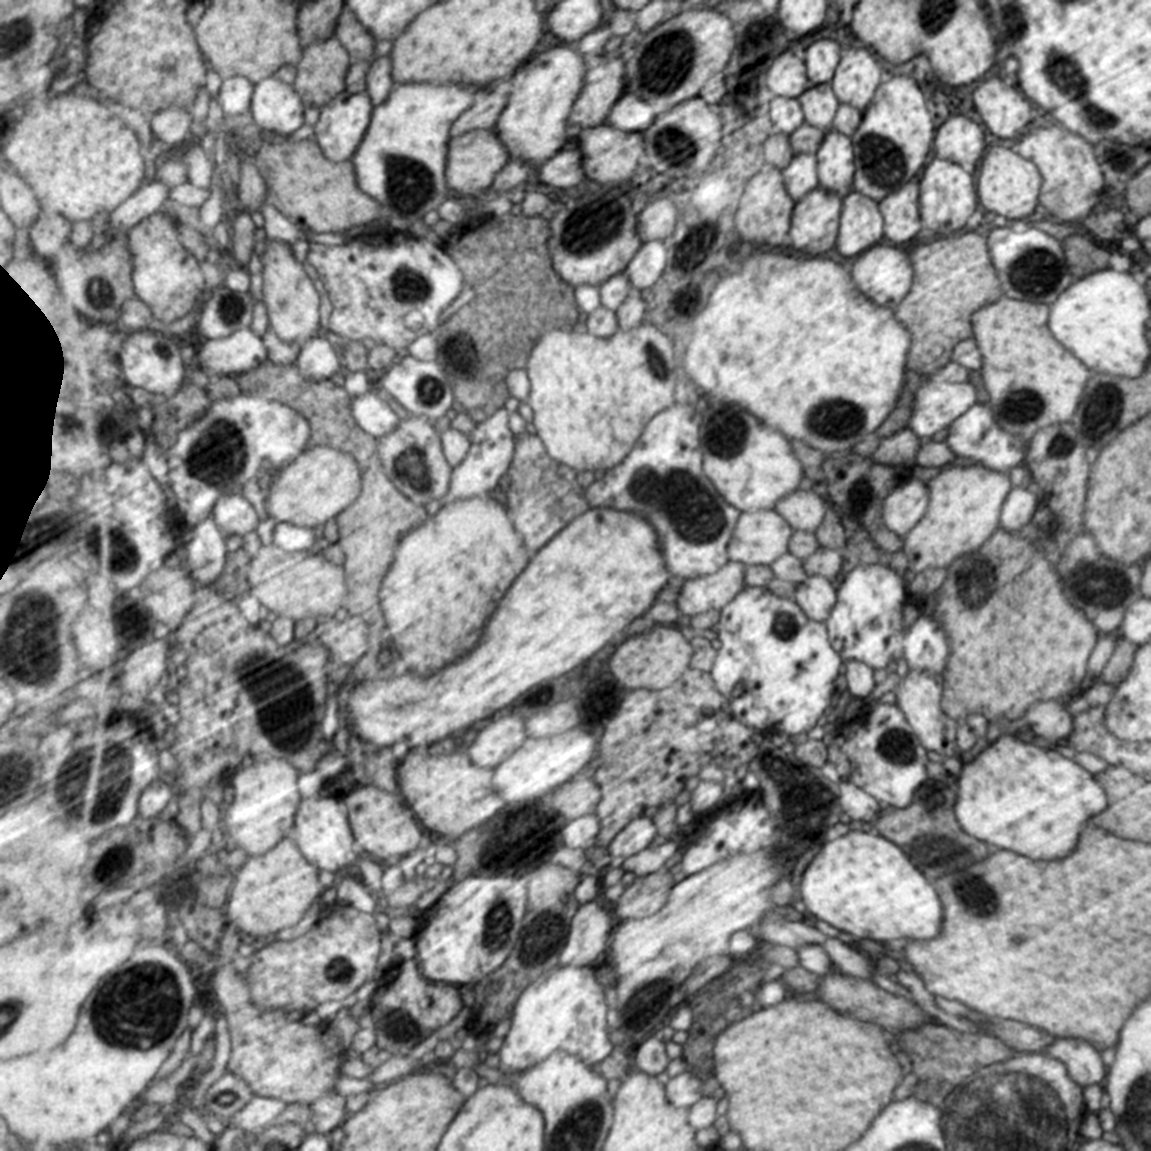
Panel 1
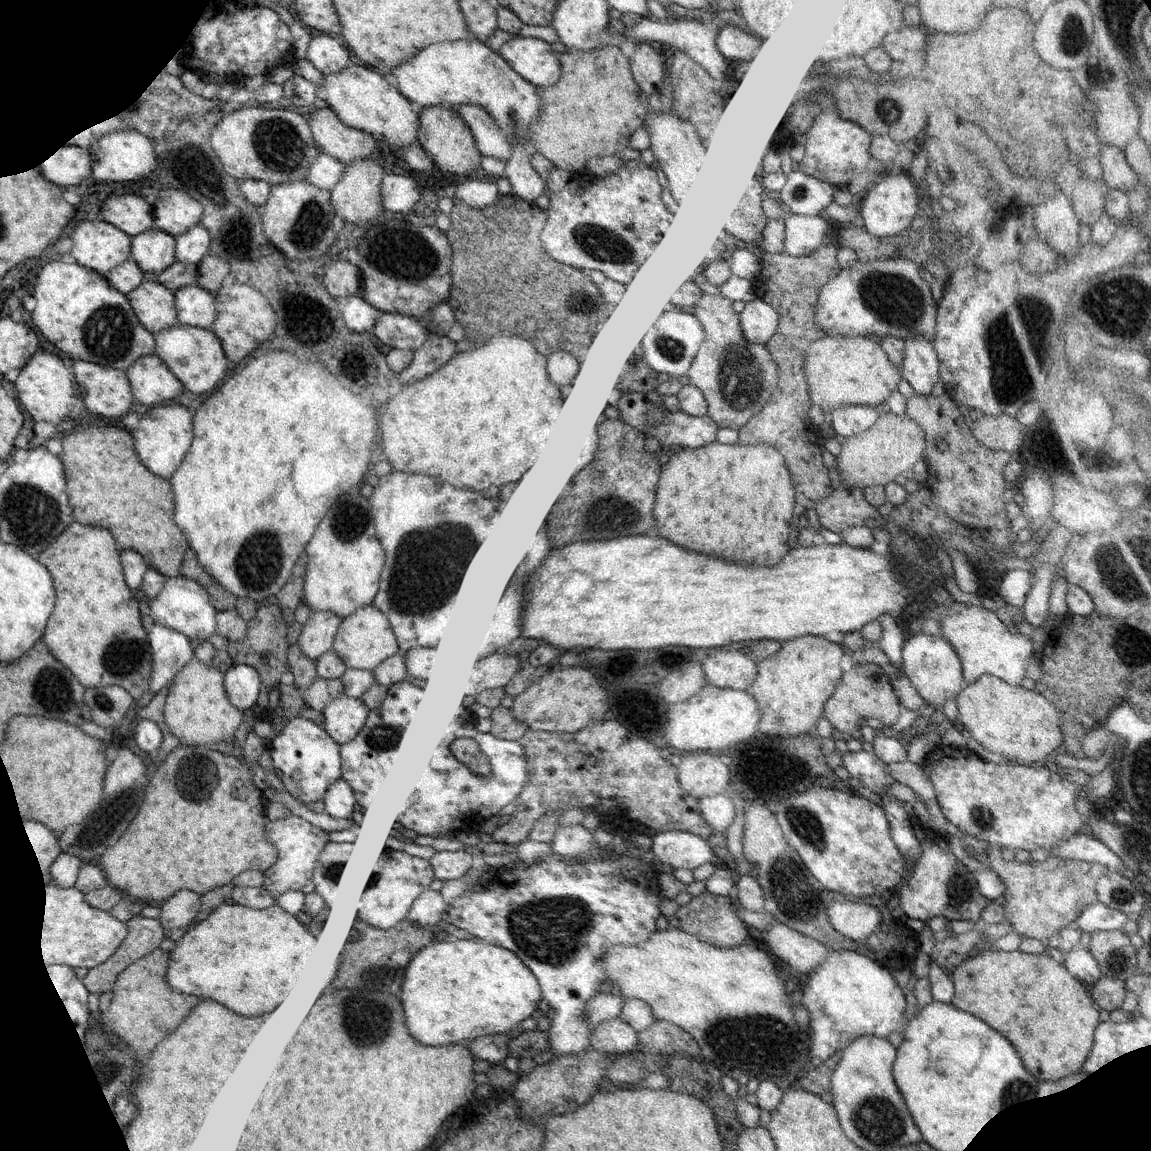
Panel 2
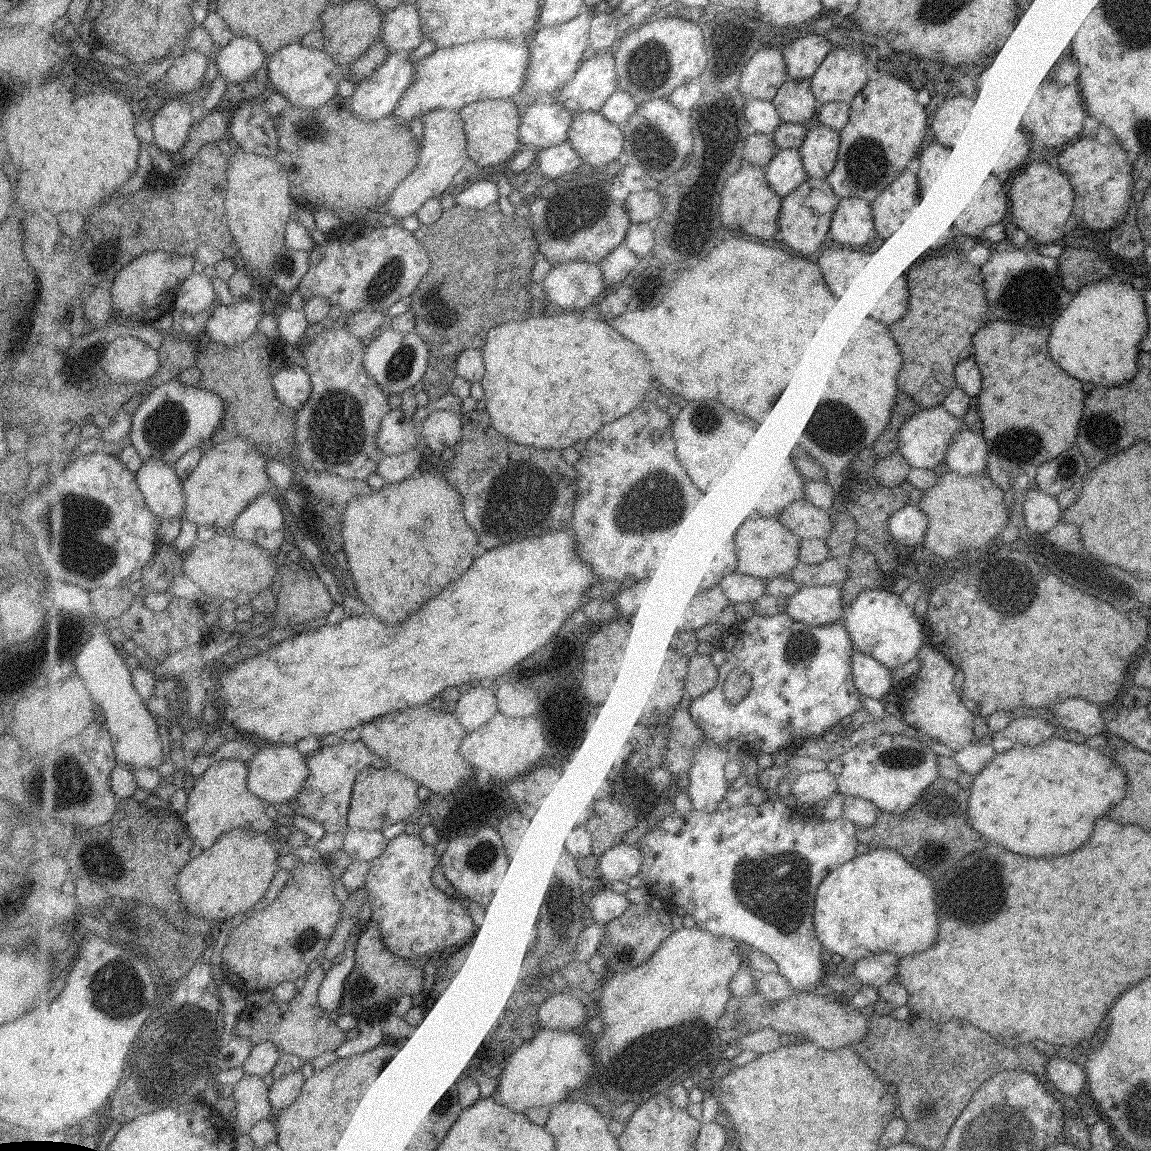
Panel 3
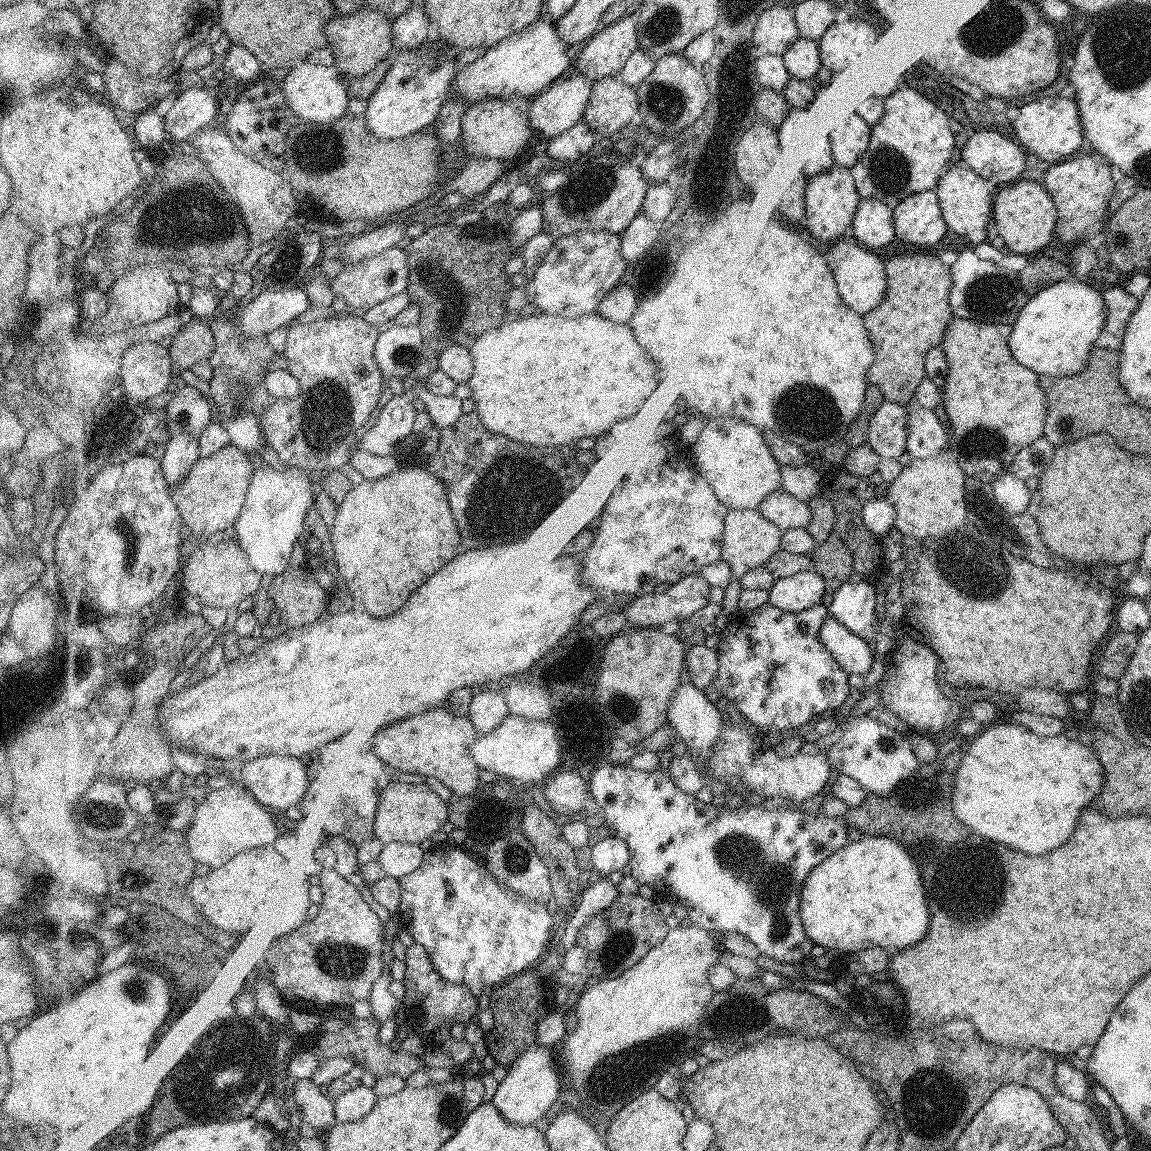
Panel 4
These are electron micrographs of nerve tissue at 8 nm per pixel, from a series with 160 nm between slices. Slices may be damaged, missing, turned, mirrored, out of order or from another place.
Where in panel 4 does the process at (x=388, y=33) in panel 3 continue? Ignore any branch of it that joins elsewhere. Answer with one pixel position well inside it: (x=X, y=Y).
(x=412, y=30)

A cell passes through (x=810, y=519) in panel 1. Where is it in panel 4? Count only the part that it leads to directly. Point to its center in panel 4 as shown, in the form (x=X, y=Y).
(x=788, y=512)

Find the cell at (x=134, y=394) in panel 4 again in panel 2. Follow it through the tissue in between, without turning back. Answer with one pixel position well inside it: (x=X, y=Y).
(x=890, y=205)

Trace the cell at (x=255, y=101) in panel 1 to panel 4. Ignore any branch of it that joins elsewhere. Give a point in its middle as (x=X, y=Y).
(x=318, y=93)

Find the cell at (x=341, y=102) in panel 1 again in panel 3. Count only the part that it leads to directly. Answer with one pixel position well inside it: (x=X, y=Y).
(x=374, y=99)

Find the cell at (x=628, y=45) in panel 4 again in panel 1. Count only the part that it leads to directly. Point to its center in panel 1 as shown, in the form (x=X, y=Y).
(x=606, y=87)

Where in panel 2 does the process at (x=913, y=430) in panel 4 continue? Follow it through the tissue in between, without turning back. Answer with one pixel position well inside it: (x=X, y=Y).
(x=169, y=652)

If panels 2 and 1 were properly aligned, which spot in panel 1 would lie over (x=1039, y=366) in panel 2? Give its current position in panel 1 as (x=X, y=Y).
(x=99, y=565)

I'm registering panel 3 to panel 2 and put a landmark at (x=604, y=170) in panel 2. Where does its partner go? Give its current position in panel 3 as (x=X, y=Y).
(x=342, y=221)

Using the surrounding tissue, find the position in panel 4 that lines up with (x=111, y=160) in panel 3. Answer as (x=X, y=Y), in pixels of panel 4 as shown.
(x=108, y=166)

